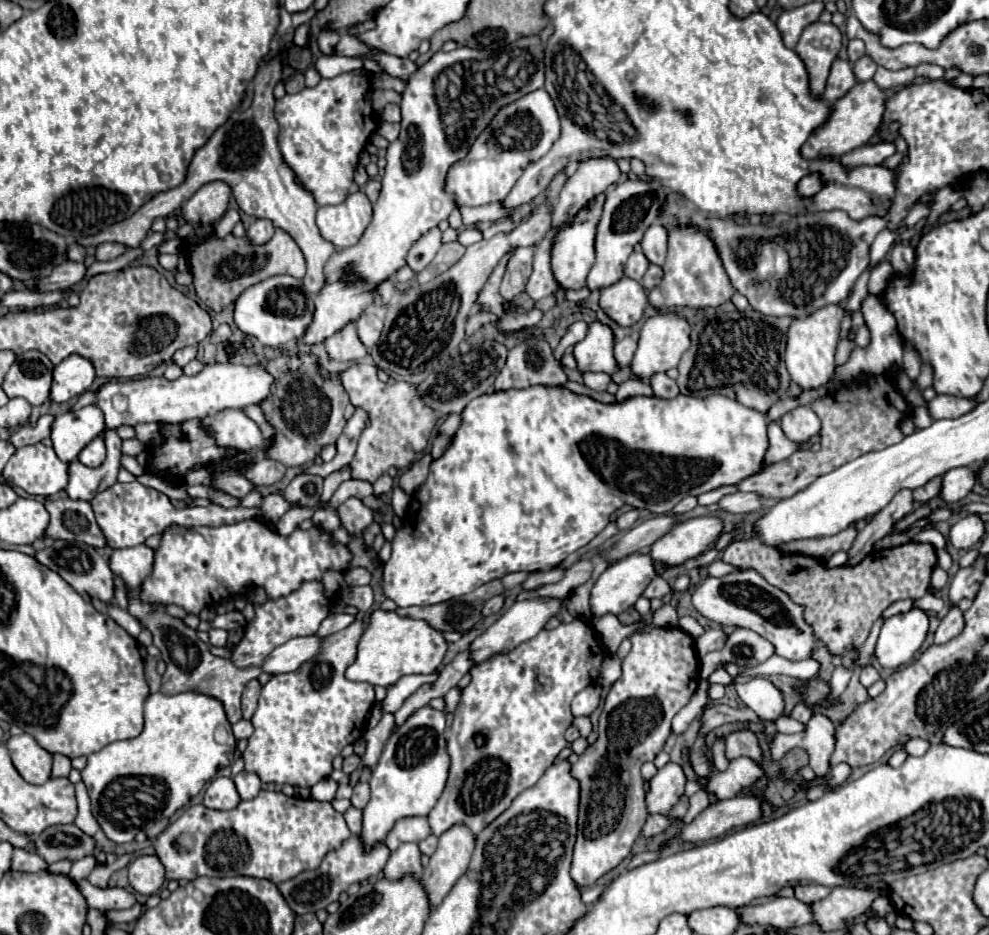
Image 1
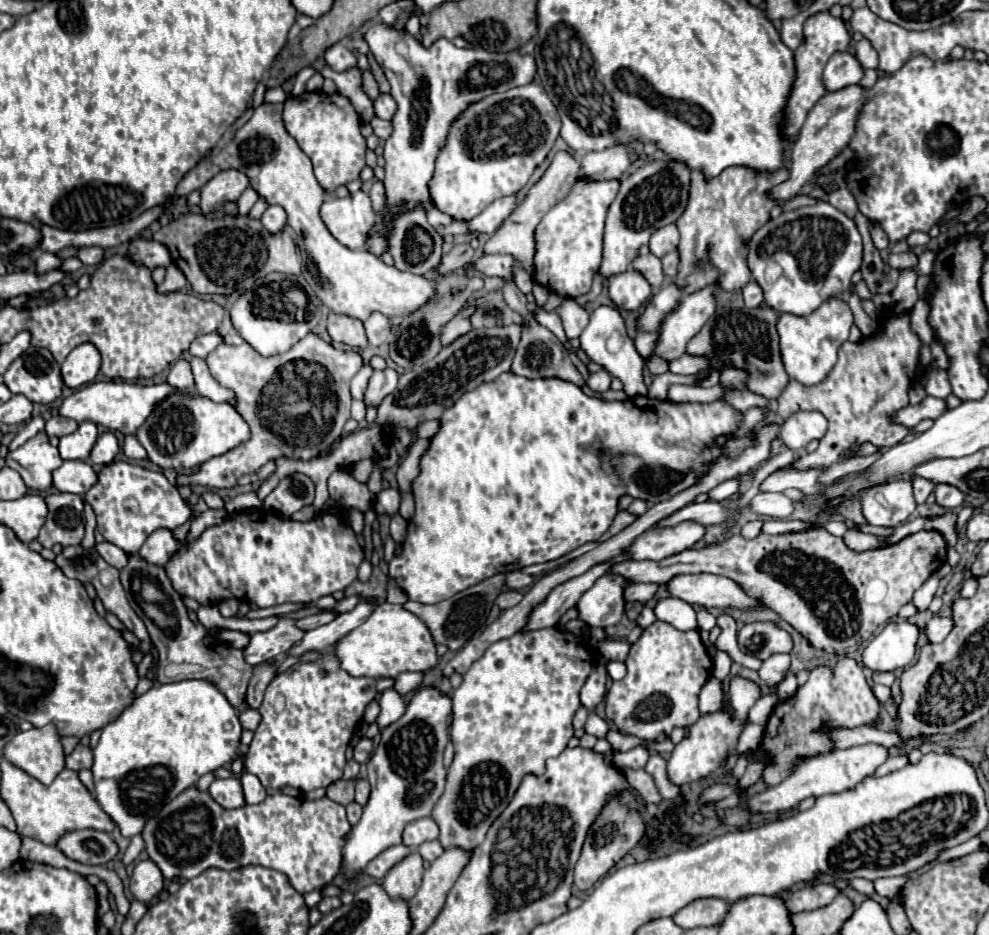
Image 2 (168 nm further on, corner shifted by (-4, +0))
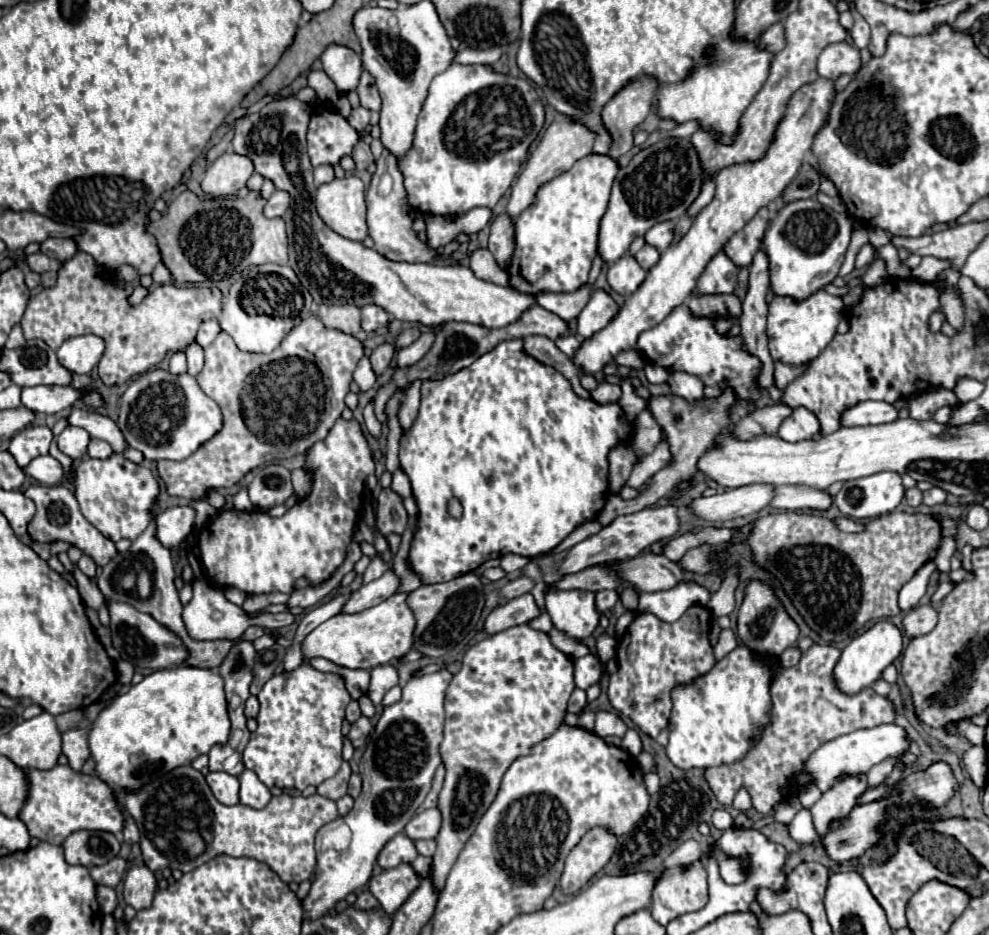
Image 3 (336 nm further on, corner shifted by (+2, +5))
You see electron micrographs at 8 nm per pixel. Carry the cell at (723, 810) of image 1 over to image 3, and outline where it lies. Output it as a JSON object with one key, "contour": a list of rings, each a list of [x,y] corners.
{"contour":[[[881,724],[875,728],[865,728],[865,730],[855,730],[851,734],[839,736],[827,744],[823,744],[819,750],[811,754],[811,758],[805,762],[805,770],[813,774],[813,784],[821,790],[827,792],[839,778],[851,776],[851,774],[861,774],[869,772],[871,766],[879,764],[885,758],[897,758],[903,752],[909,750],[909,738],[905,728],[897,724]]]}

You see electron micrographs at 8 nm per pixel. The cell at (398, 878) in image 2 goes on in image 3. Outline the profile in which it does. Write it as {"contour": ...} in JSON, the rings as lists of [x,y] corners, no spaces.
{"contour":[[[409,864],[383,870],[369,880],[369,892],[379,900],[381,910],[385,910],[389,916],[401,908],[401,904],[413,894],[417,886],[419,876]]]}

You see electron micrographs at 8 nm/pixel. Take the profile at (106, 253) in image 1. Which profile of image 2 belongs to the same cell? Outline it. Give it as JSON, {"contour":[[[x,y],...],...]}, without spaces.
{"contour":[[[83,247],[79,249],[79,259],[83,261],[83,265],[99,265],[103,261],[103,255],[105,255],[105,249],[101,247]]]}

